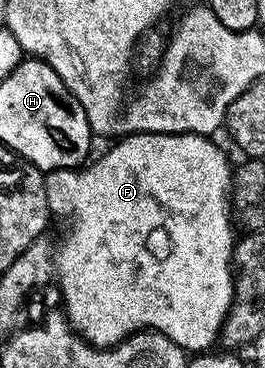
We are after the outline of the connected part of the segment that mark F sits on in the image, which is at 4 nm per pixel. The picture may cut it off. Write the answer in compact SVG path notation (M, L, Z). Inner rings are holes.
M128 132L125 135L101 160L91 167L86 166L81 172L53 170L44 174L44 192L47 193L50 214L54 218L69 217L69 232L66 233L61 248L58 246L55 251L55 267L59 272L59 283L61 279L61 295L65 298L64 314L78 336L97 349L113 349L124 344L134 333L141 333L141 323L146 323L149 329L182 352L208 352L212 348L209 346L218 342L225 318L229 316L229 308L233 306L235 263L233 267L233 223L229 220L229 201L231 202L234 187L234 168L229 168L224 153L213 141L199 135L188 136L182 142L185 143L182 147L153 147L150 151L148 142L150 143L151 137L145 132Z

